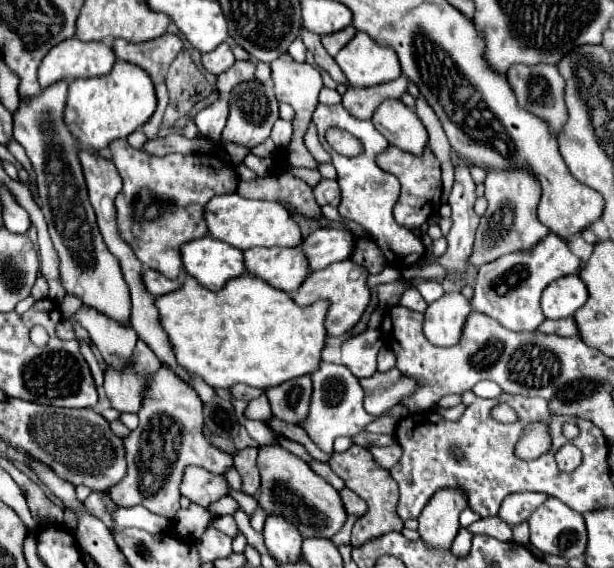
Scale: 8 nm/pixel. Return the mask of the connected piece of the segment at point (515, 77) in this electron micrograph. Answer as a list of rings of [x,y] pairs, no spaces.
[[[514,64],[508,70],[508,80],[510,80],[510,84],[516,92],[516,98],[518,98],[520,106],[530,110],[532,114],[544,118],[550,124],[552,134],[558,134],[562,122],[566,122],[566,104],[564,104],[564,98],[562,98],[564,78],[556,70],[556,66],[552,66],[552,64],[534,64],[534,66]]]

